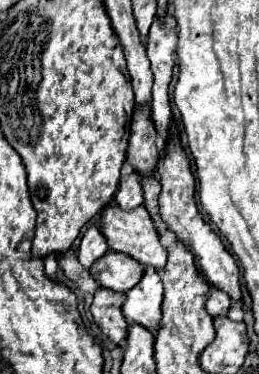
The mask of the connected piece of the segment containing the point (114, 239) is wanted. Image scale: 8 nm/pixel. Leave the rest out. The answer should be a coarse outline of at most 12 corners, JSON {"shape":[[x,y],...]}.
{"shape":[[110,206],[100,230],[112,250],[162,270],[168,250],[144,206]]}

